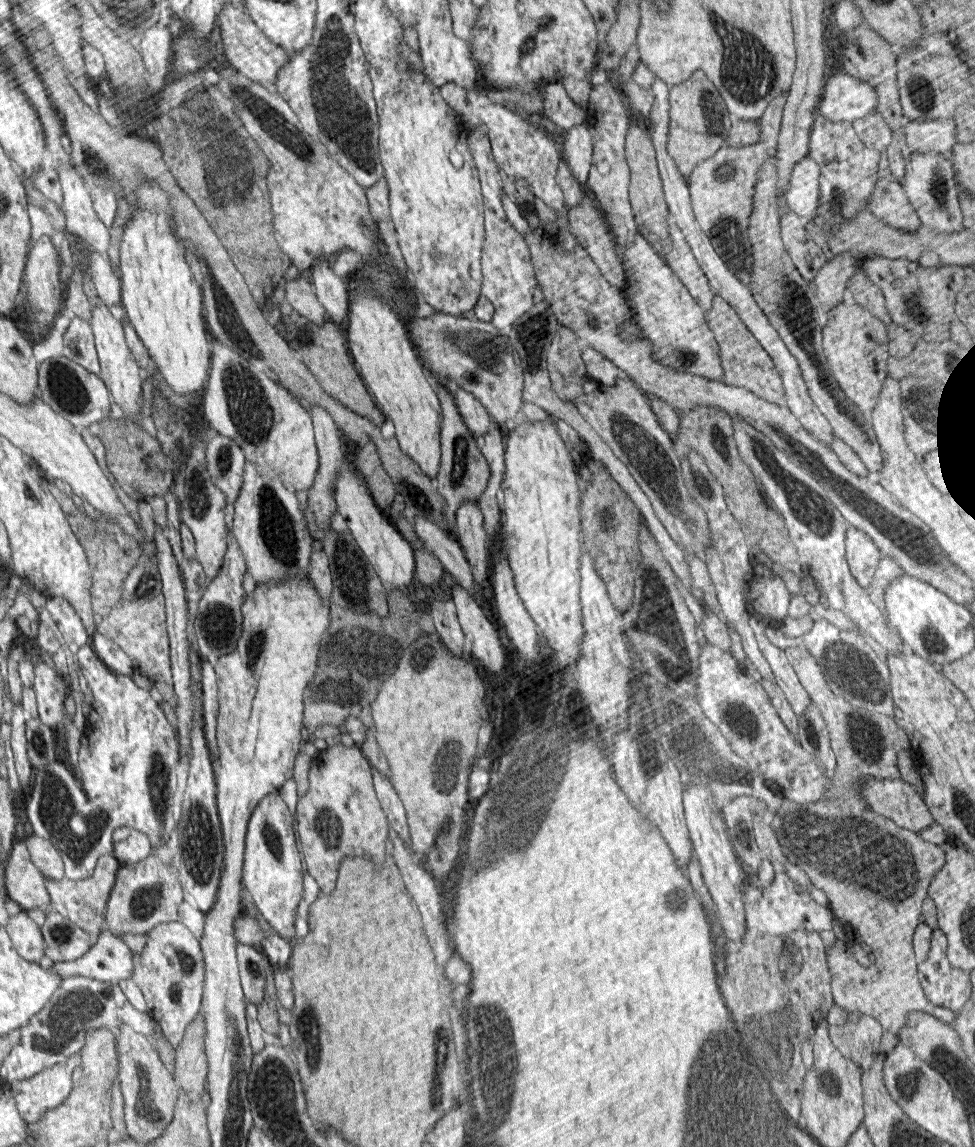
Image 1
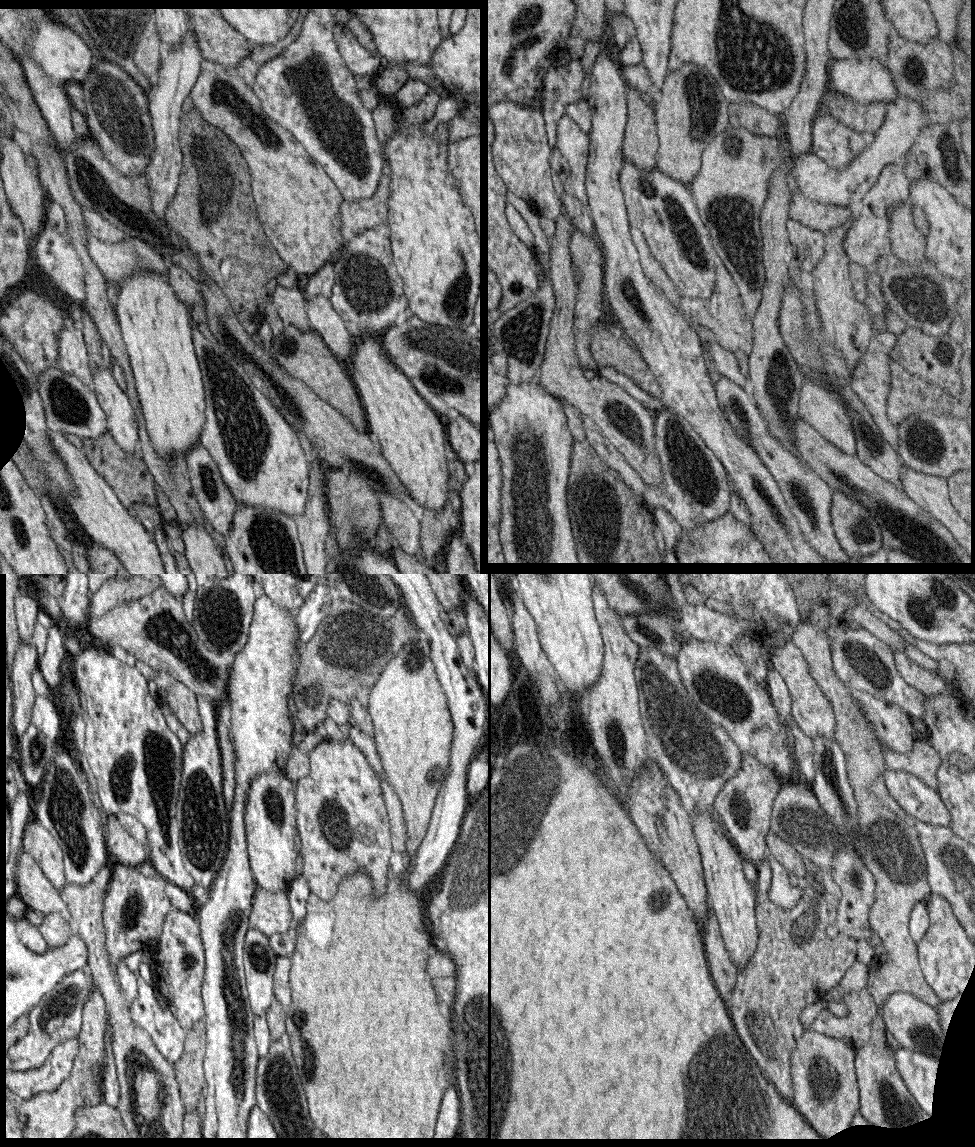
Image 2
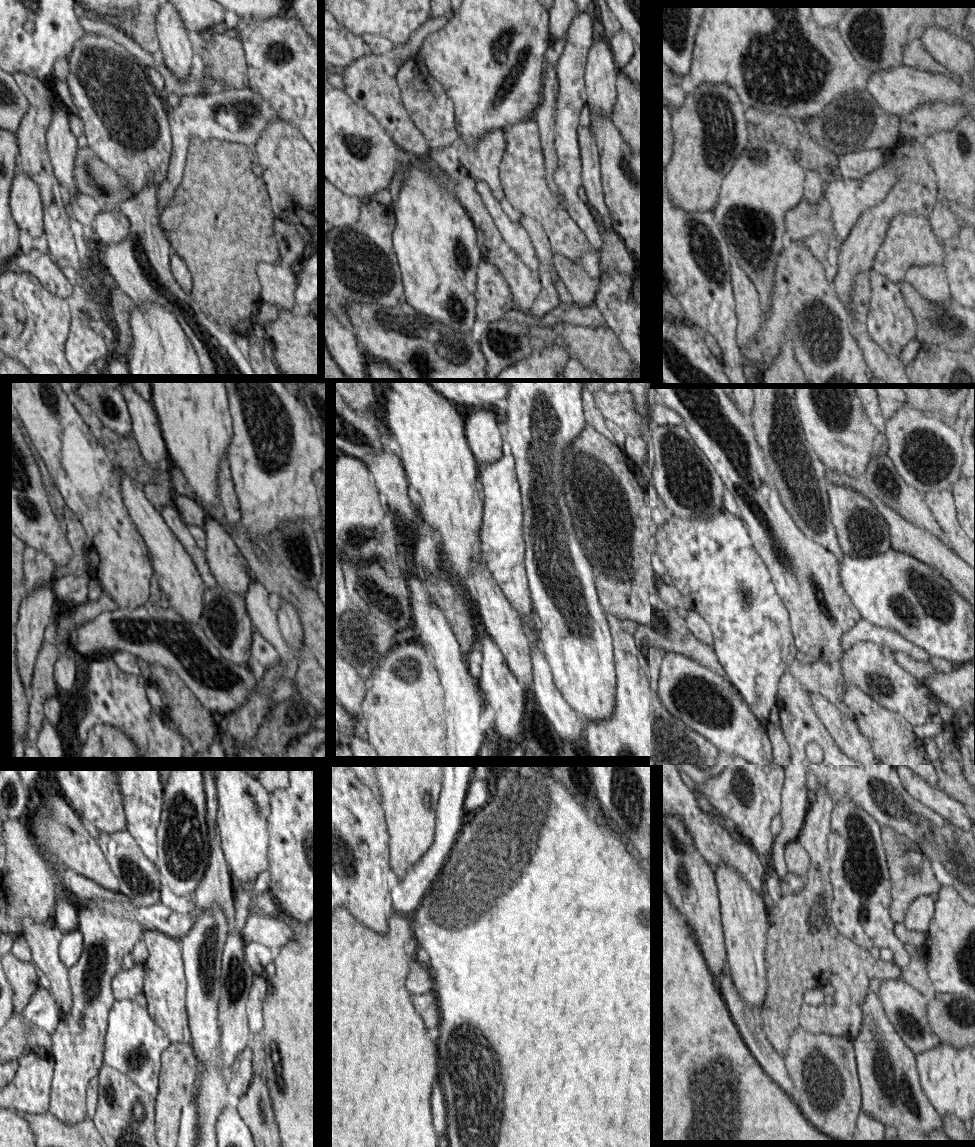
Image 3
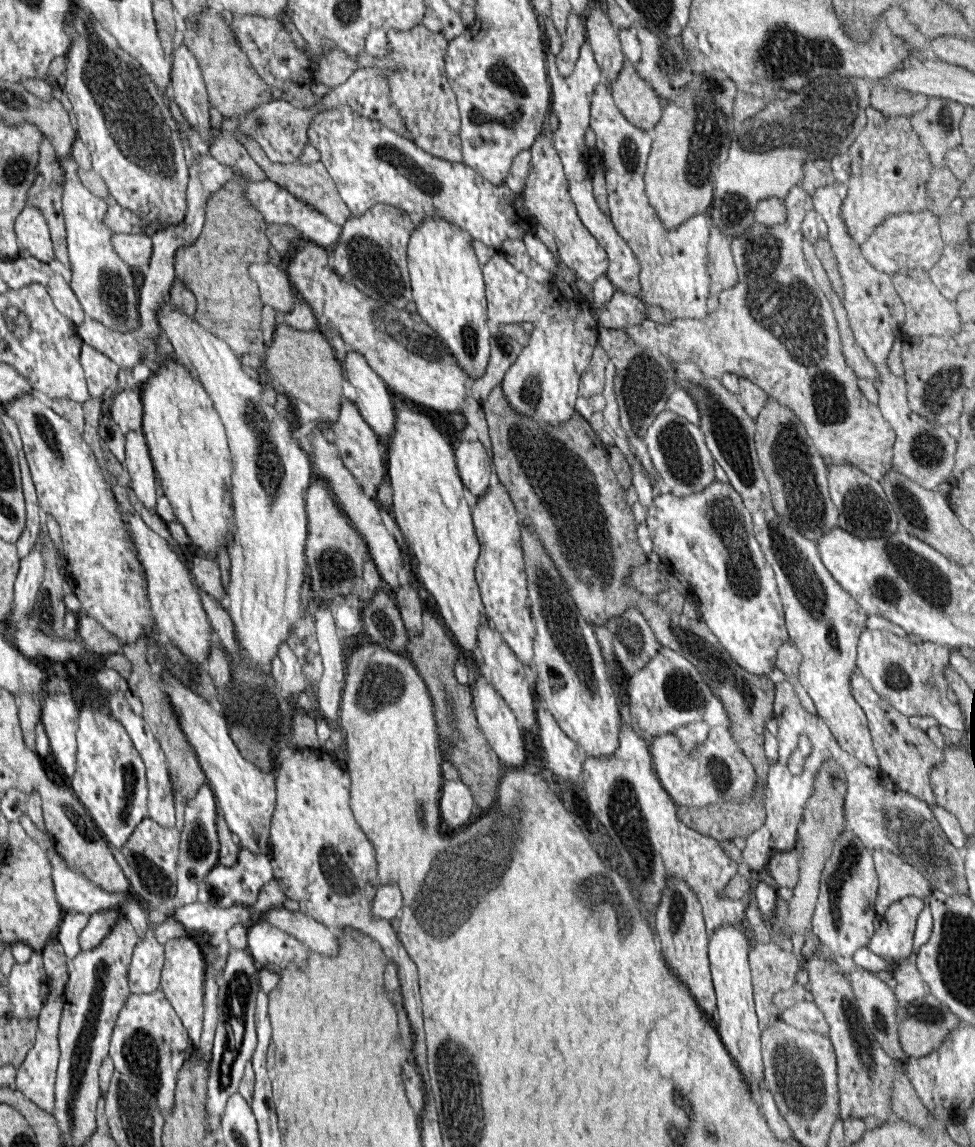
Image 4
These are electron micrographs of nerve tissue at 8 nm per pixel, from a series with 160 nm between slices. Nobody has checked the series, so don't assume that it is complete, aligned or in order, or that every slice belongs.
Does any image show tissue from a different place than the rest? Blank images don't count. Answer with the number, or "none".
none

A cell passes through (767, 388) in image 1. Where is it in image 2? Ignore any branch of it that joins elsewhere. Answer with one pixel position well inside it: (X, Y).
(723, 315)

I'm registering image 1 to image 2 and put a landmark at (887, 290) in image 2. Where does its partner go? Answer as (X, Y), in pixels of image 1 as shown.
(892, 301)

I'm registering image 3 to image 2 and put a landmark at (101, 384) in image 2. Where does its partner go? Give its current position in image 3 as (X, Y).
(101, 366)

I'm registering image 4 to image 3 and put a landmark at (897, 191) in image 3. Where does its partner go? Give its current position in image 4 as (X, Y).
(884, 183)

